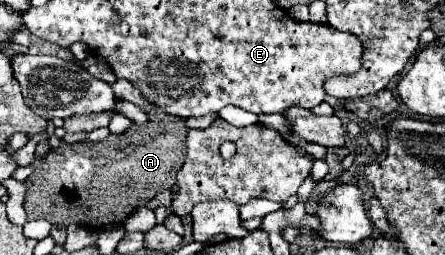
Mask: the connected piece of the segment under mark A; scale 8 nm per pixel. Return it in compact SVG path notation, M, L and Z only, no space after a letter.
M155 108L149 110L149 118L149 124L133 124L125 134L109 134L103 142L61 144L45 160L33 160L31 184L23 204L27 220L45 218L51 224L79 224L101 230L107 224L121 224L141 204L173 188L175 174L185 158L185 120Z

